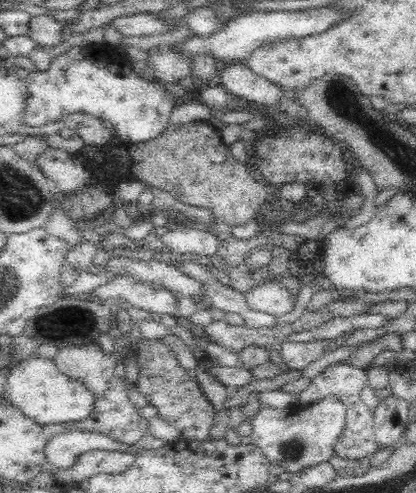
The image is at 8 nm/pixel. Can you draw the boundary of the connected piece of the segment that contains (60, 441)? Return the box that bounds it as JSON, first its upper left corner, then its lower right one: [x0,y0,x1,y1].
[45,429,109,469]

